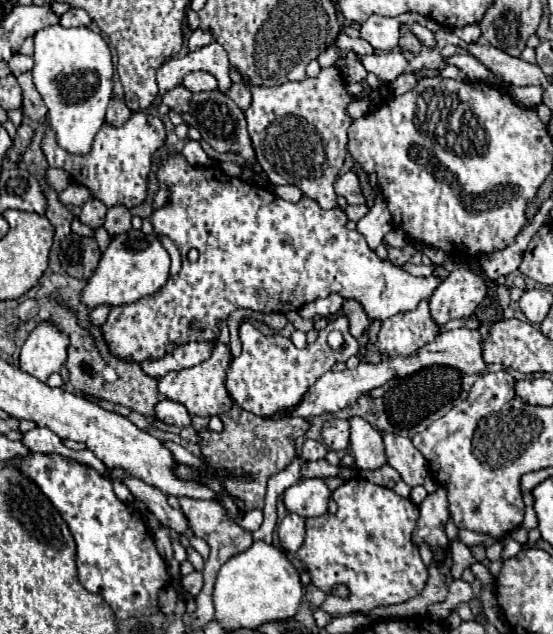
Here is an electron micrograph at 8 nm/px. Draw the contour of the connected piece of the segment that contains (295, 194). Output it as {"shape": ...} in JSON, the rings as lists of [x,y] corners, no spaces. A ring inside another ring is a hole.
{"shape":[[[286,184],[286,186],[276,186],[276,194],[288,202],[298,202],[302,198],[302,192],[298,186]]]}

